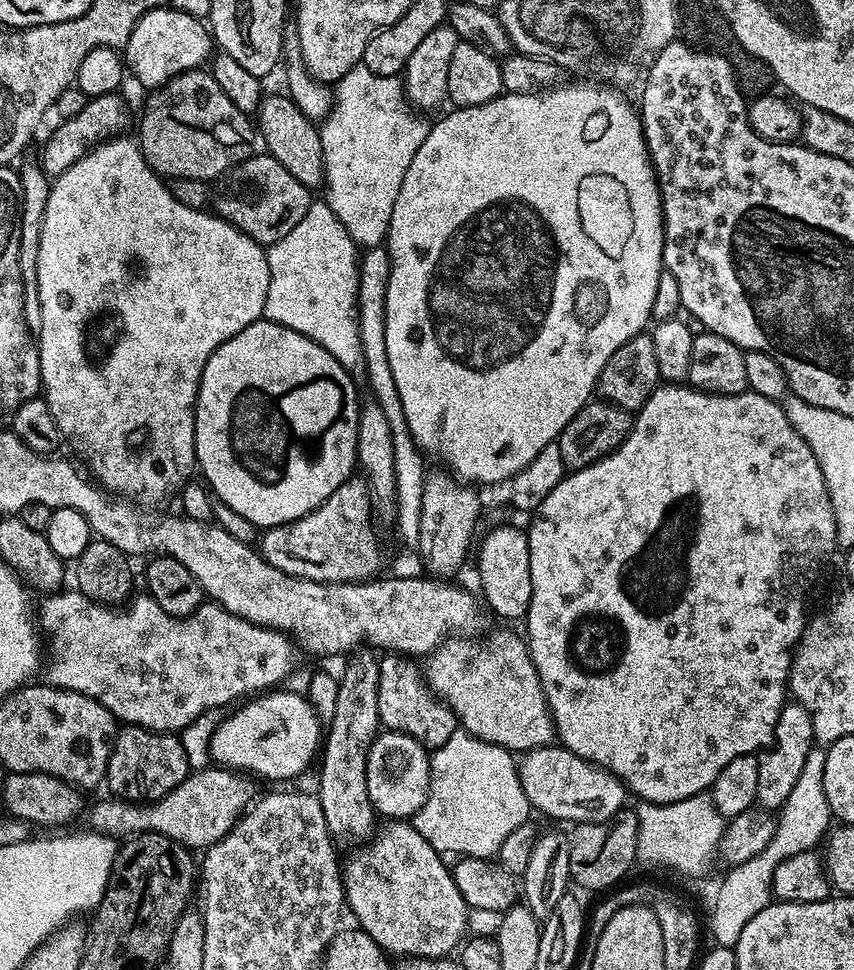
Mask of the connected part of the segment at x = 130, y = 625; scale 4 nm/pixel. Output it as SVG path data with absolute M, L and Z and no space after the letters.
M77 590L64 592L57 591L55 594L48 594L43 597L44 600L38 604L38 620L42 625L43 631L52 635L52 661L47 661L46 672L48 668L47 683L54 688L69 688L75 692L86 694L90 698L94 698L98 702L102 702L102 706L106 706L106 710L110 710L117 721L123 722L128 726L138 728L148 728L152 732L166 732L169 734L179 733L188 724L193 724L199 716L209 713L212 709L220 708L223 704L228 704L231 700L239 701L241 698L247 697L249 694L260 694L265 690L273 689L279 682L287 681L292 675L296 664L296 652L298 648L295 643L285 633L278 632L274 628L264 628L260 624L251 624L246 618L235 616L230 610L226 610L220 604L215 602L205 602L191 612L189 616L171 616L166 614L166 610L162 610L162 606L158 606L158 602L154 602L154 598L147 594L133 595L123 606L109 606L100 604L98 601L92 601Z

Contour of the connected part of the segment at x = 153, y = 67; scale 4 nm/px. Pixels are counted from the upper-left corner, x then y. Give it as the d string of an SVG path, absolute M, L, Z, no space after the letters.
M155 8L145 14L136 23L134 30L130 34L127 44L122 49L122 59L127 71L136 75L136 80L140 84L145 84L145 89L155 90L180 72L190 72L201 67L200 64L209 59L214 52L214 41L206 27L203 19L191 16L185 12L179 12L173 8Z

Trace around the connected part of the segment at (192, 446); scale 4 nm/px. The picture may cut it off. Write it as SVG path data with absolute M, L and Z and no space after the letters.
M109 138L103 144L97 144L91 152L87 152L81 160L76 160L70 170L66 170L61 176L55 177L51 181L48 190L48 201L44 211L44 221L42 222L42 238L40 239L40 249L38 250L38 298L42 302L42 326L38 333L38 347L40 349L40 382L42 385L42 399L50 406L50 414L54 422L58 422L58 430L65 441L68 440L88 459L88 464L92 467L91 475L109 493L119 494L132 502L144 502L140 500L160 500L167 492L175 493L189 479L188 476L197 467L196 463L196 395L200 389L200 379L204 373L206 362L218 346L222 346L234 334L238 334L246 326L250 326L256 320L261 319L266 306L266 294L270 290L270 266L268 265L268 253L256 240L251 240L244 232L239 232L233 224L213 214L208 210L182 206L178 198L174 198L171 187L161 177L157 176L156 171L149 166L140 152L140 145L135 139L120 140L121 138Z

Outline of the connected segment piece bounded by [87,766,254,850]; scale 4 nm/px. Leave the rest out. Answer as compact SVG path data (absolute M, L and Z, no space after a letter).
M209 766L192 770L177 788L170 790L170 794L161 800L137 802L107 798L98 801L88 812L87 827L101 836L113 838L131 838L141 832L157 832L189 850L207 850L230 831L251 805L254 799L251 782L247 775L230 768Z

